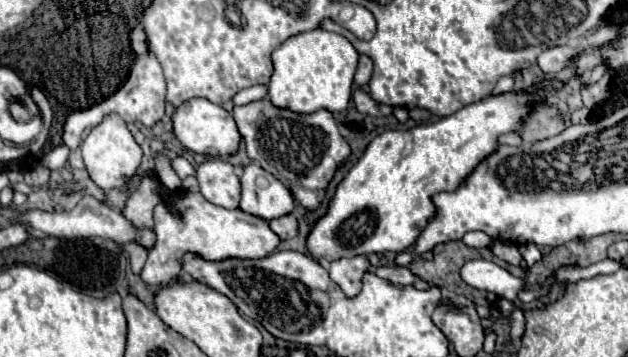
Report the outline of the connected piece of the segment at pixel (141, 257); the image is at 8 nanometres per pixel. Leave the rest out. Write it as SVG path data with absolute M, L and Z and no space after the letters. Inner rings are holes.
M131 240L131 242L125 242L123 248L125 248L125 252L129 254L131 272L133 272L133 274L139 274L141 268L143 268L143 264L145 264L145 260L147 260L147 248L141 246L139 242L133 242L133 240Z

